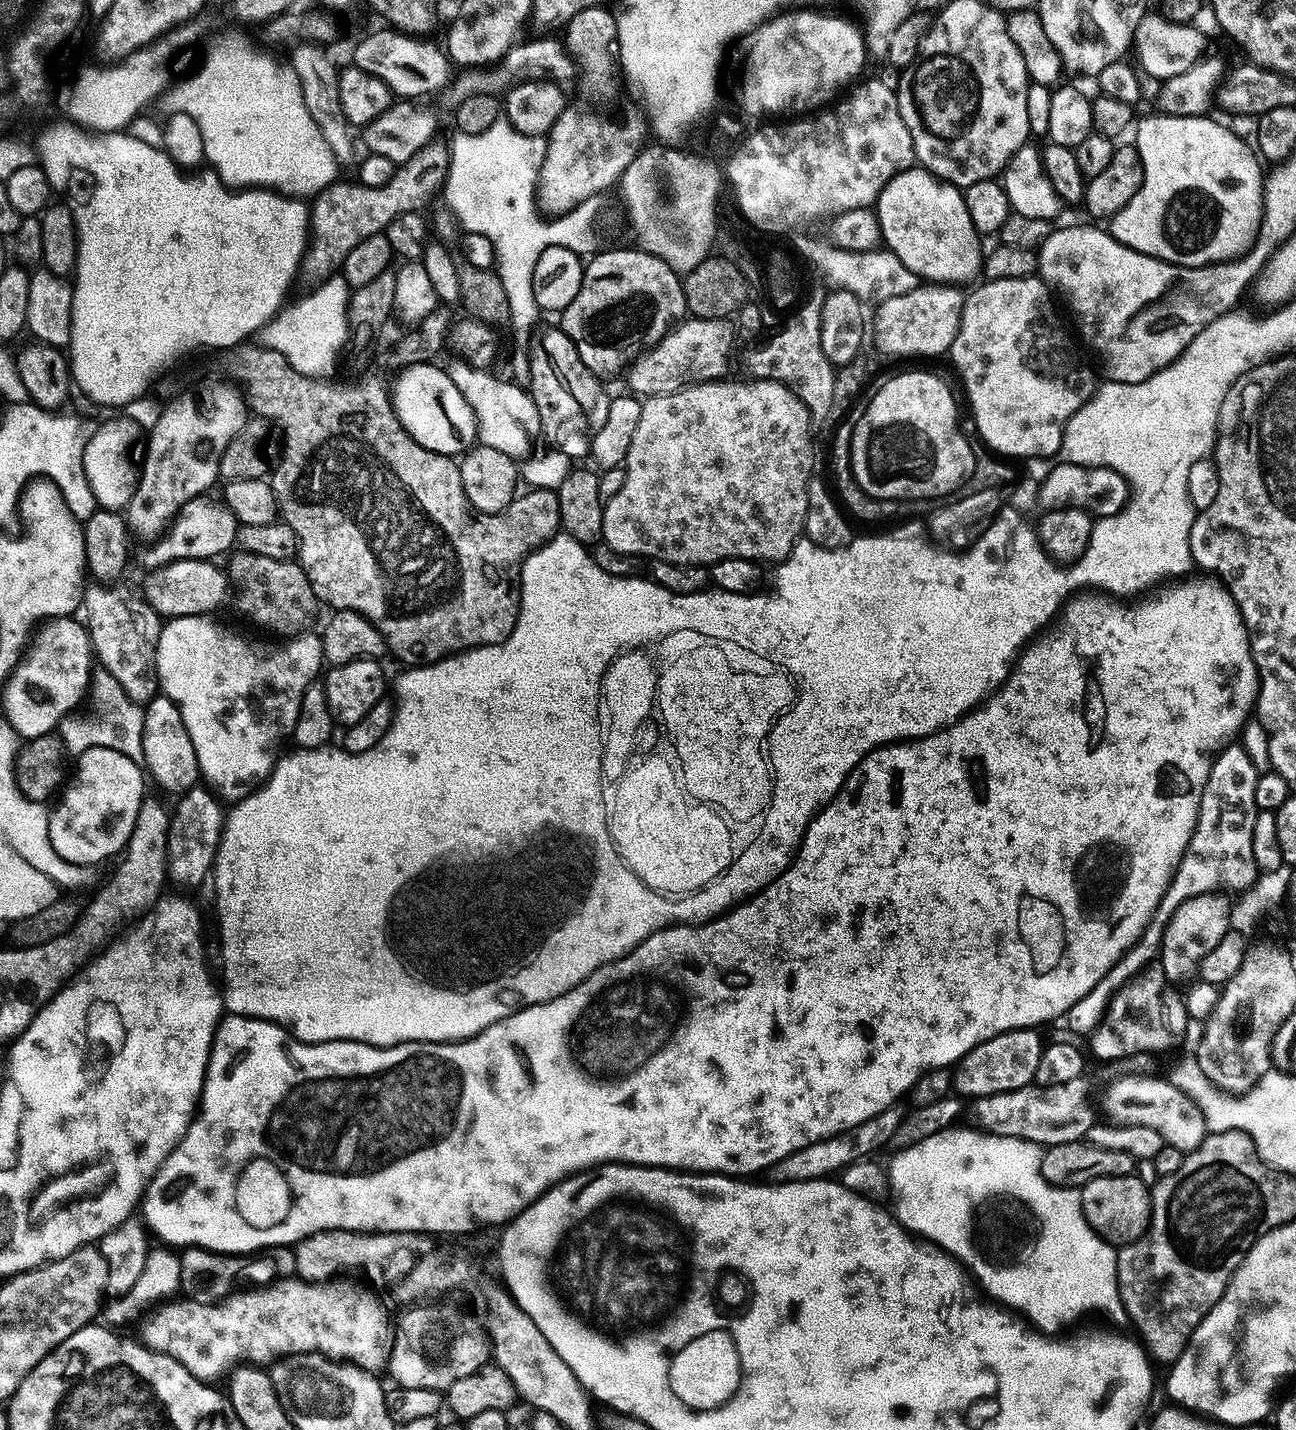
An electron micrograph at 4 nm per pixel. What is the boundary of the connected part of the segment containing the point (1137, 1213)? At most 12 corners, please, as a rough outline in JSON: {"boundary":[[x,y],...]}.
{"boundary":[[1139,1175],[1094,1178],[1082,1214],[1113,1246],[1141,1240],[1152,1194]]}

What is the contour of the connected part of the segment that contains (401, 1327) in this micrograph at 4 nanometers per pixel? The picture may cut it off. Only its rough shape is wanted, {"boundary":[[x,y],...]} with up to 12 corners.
{"boundary":[[456,1304],[399,1317],[390,1373],[399,1387],[447,1390],[477,1372],[484,1332]]}

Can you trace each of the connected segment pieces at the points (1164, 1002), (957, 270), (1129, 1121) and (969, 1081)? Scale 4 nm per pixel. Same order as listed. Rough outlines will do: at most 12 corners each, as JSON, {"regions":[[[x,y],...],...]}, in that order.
{"regions":[[[1159,966],[1127,980],[1091,1037],[1100,1060],[1168,1052],[1190,1021]],[[920,166],[874,205],[887,251],[960,286],[982,268],[961,189]],[[1124,1076],[1104,1092],[1113,1125],[1150,1126],[1185,1154],[1204,1116],[1171,1079]],[[1015,1028],[974,1046],[951,1069],[979,1098],[1029,1087],[1038,1033]]]}

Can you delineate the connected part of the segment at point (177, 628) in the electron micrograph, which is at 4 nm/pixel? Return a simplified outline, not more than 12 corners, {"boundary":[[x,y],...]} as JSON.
{"boundary":[[177,616],[156,647],[221,801],[272,775],[325,663]]}

